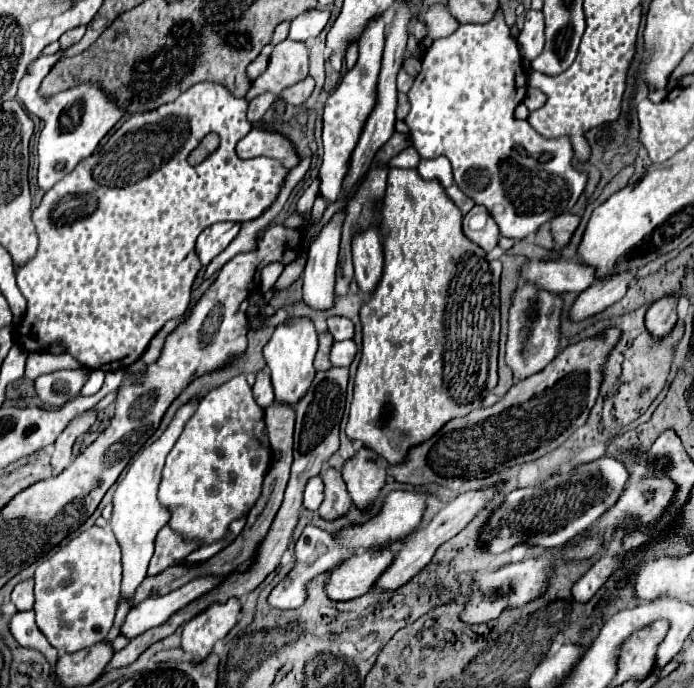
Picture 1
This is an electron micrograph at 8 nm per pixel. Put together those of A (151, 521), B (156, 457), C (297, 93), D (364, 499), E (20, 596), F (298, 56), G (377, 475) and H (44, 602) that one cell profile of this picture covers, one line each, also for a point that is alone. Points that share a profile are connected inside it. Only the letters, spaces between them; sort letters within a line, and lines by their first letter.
A B
C
D G
E
F
H

